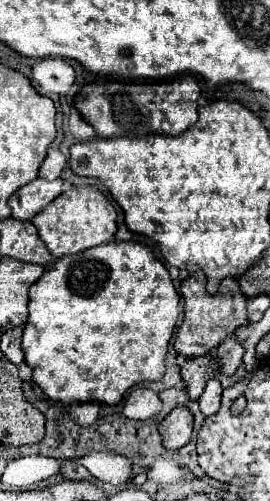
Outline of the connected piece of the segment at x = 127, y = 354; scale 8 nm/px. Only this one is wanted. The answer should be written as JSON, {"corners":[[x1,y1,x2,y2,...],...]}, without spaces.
{"corners":[[111,241,107,245,91,247,87,251,81,251,77,255,67,255,55,263,55,267,47,269,43,277,31,285,29,291,29,319,25,325,23,333,23,351,25,351,25,363,33,369,33,381,41,387,47,399,51,401,61,401,61,403,107,403,107,405,117,405,127,389,141,381,159,381,165,373,165,355,167,347,177,323,177,311,179,307,179,295,173,287,171,275,165,269,165,265,153,255,153,251,147,245,135,243,135,241]]}

